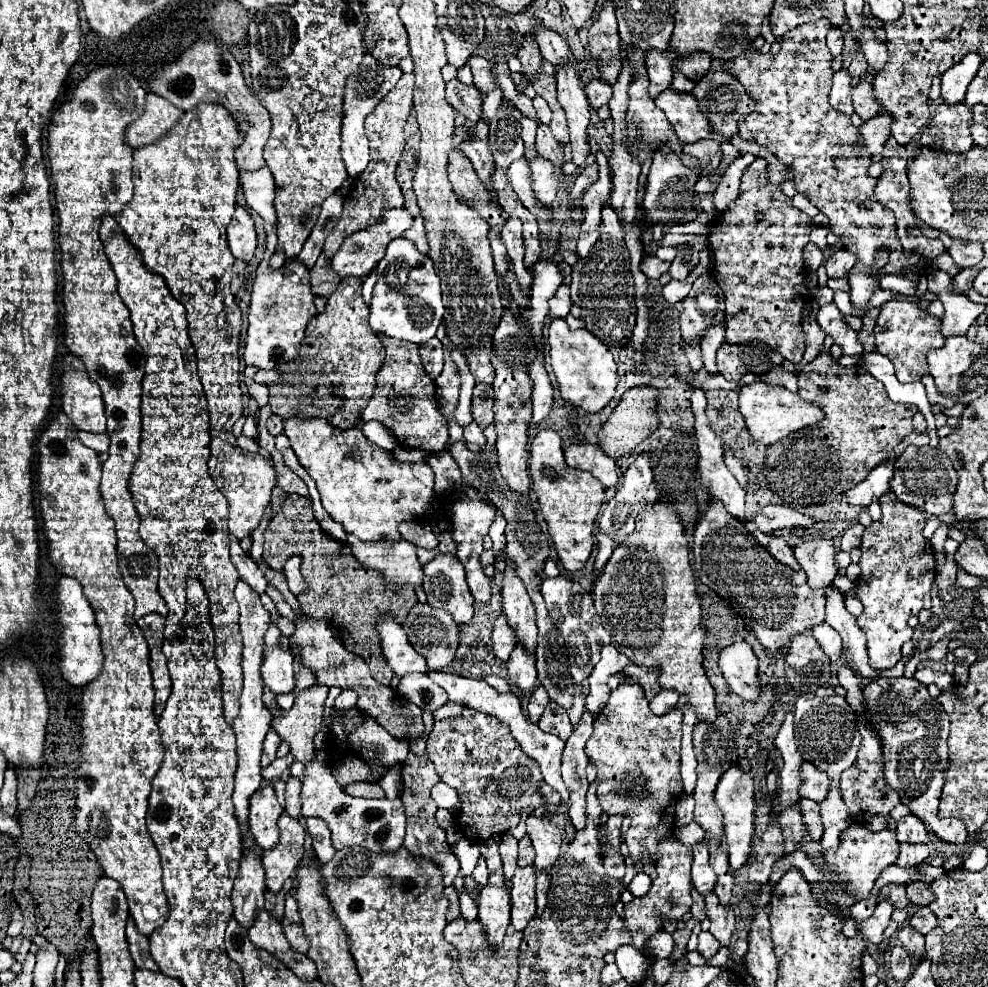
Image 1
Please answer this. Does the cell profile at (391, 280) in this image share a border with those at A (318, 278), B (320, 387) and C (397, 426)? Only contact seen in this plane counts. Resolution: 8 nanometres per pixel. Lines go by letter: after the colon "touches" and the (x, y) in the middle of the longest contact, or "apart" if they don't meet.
A: apart
B: touches (369, 324)
C: touches (399, 338)

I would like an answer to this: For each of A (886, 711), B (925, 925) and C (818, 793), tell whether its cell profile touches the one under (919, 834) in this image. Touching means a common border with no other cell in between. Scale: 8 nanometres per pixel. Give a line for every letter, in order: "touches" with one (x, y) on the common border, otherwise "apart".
A: touches (921, 820)
B: apart
C: apart

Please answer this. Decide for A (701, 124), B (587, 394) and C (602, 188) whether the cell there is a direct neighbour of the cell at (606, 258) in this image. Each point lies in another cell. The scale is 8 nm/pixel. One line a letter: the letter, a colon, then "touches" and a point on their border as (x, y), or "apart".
A: apart
B: touches (601, 340)
C: touches (601, 211)

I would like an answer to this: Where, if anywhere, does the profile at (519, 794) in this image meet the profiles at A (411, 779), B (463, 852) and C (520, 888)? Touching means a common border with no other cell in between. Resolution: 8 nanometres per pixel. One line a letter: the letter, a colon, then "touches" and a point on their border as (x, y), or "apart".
A: touches (434, 767)
B: touches (470, 839)
C: apart

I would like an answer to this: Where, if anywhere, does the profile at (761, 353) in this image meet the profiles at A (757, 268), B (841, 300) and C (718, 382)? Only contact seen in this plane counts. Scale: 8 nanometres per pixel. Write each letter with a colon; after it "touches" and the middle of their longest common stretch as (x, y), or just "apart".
A: touches (774, 350)
B: apart
C: touches (726, 378)

